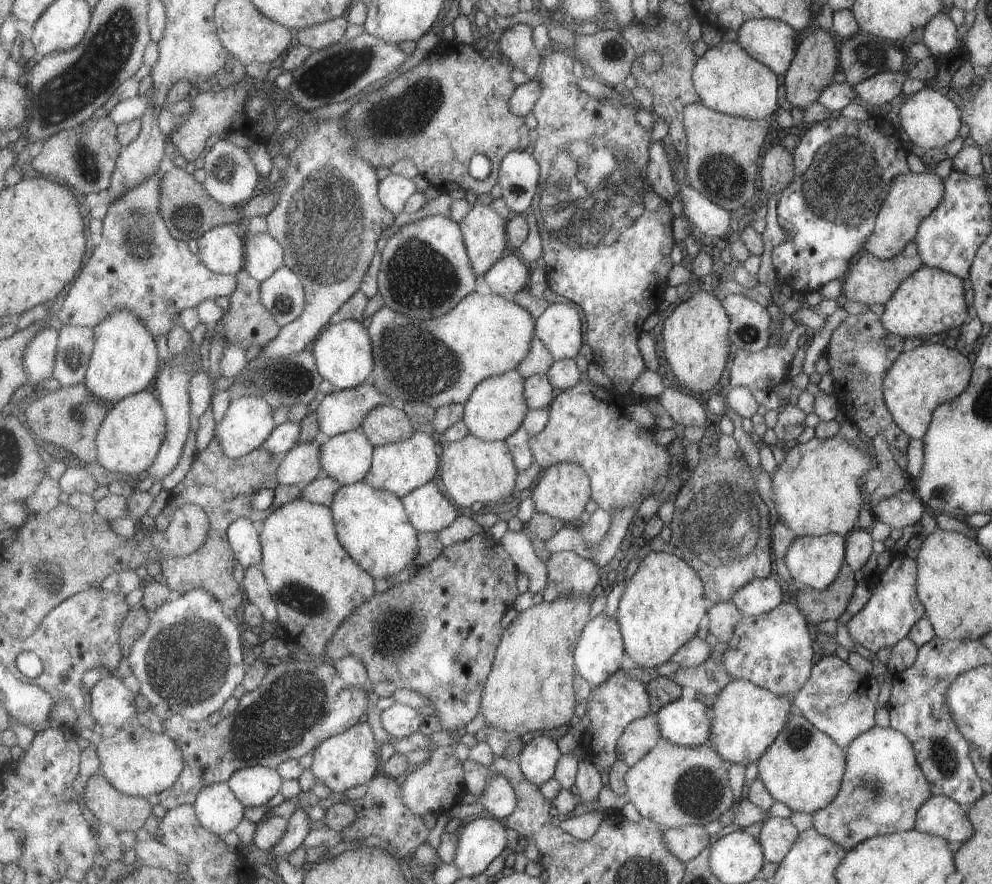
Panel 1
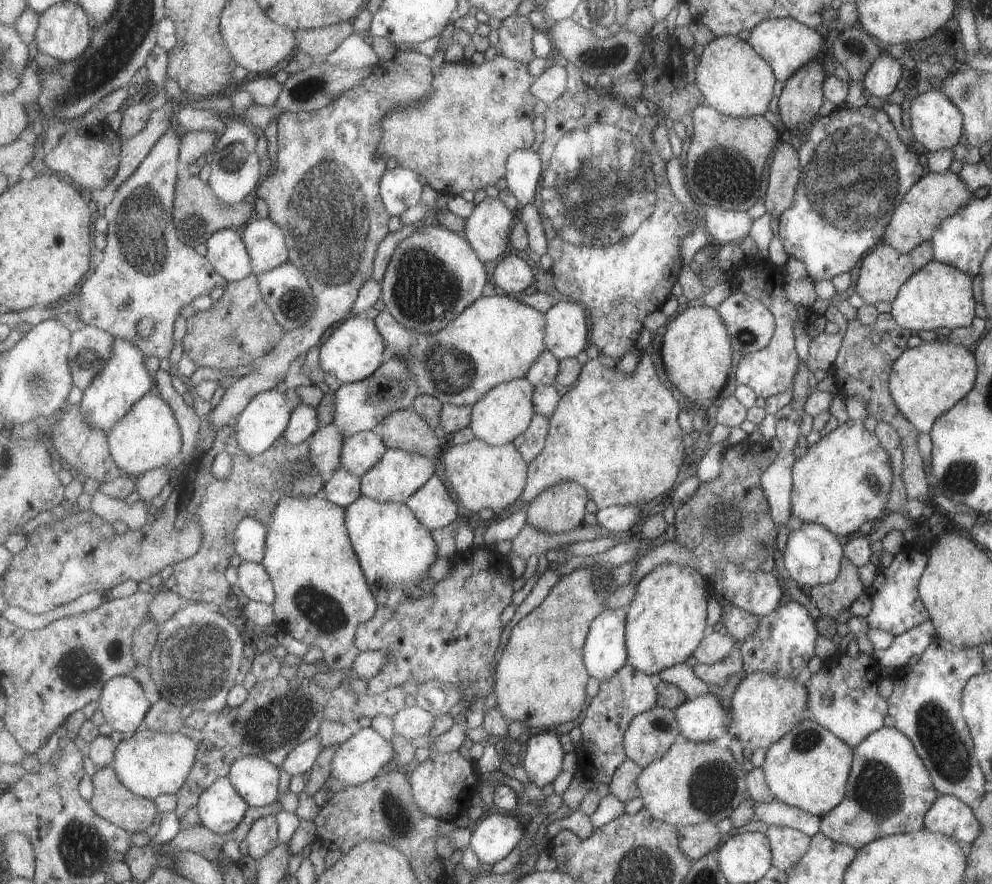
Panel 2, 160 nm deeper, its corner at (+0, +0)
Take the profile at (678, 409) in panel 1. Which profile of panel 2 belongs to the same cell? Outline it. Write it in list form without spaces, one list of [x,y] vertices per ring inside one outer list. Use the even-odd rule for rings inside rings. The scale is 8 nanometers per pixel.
[[[640,351],[632,373],[607,368],[597,359],[588,359],[580,368],[577,384],[560,397],[555,412],[548,418],[547,436],[541,451],[528,462],[526,483],[521,491],[523,507],[541,491],[561,481],[579,483],[598,509],[613,505],[639,505],[649,502],[673,486],[686,453],[677,414],[682,410],[671,392],[659,382],[649,354]]]

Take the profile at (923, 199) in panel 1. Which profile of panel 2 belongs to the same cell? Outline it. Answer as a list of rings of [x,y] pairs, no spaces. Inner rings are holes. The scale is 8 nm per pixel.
[[[950,169],[942,173],[925,174],[915,181],[915,184],[907,190],[900,203],[892,211],[882,236],[882,242],[892,246],[901,254],[909,252],[921,242],[929,241],[939,223],[964,207],[971,195],[958,174]]]

